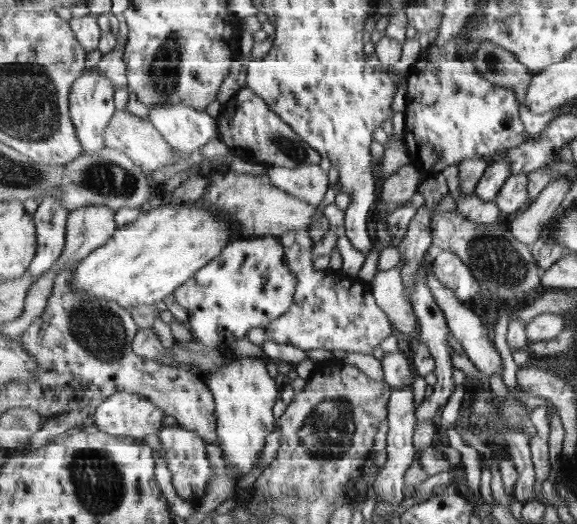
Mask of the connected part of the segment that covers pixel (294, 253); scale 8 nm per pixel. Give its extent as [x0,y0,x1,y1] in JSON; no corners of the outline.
[265,232,396,356]

